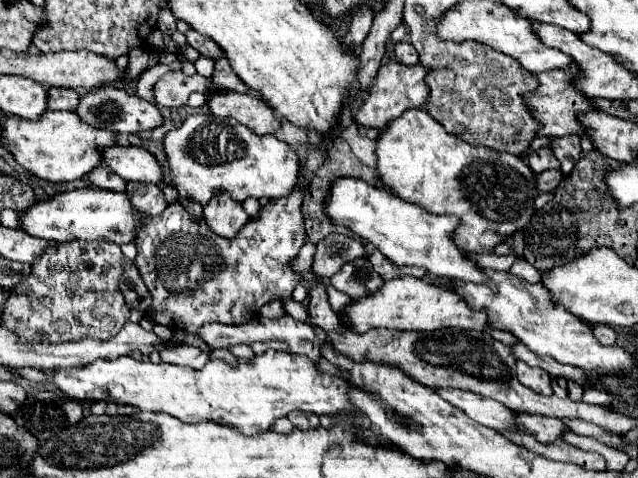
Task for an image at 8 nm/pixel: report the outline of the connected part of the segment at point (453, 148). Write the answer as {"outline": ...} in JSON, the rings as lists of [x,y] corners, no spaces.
{"outline":[[[426,109],[404,111],[398,119],[394,119],[394,123],[388,123],[382,137],[378,137],[376,155],[378,175],[382,183],[388,185],[398,197],[408,203],[422,205],[432,215],[452,213],[460,217],[454,239],[462,249],[470,253],[492,253],[496,245],[512,237],[516,231],[524,229],[536,213],[534,201],[540,191],[536,185],[536,175],[530,171],[530,167],[526,167],[522,157],[464,143],[462,139],[446,133],[446,129]]]}

